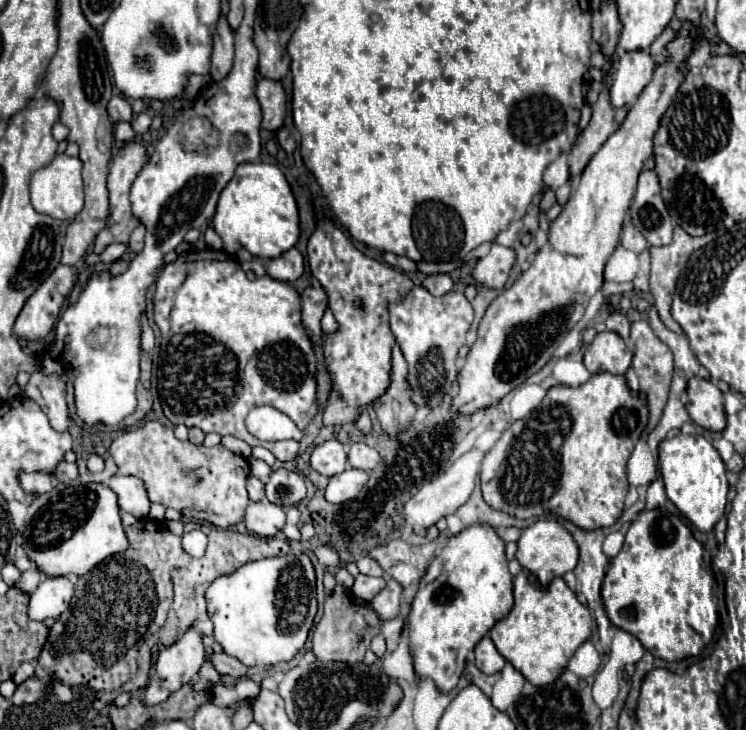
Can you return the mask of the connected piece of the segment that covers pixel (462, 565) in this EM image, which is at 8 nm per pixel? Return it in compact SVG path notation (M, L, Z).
M478 524L448 538L448 544L428 566L404 622L416 678L430 678L440 692L450 692L460 680L468 650L498 620L506 618L512 604L512 576L508 574L504 542L494 528Z

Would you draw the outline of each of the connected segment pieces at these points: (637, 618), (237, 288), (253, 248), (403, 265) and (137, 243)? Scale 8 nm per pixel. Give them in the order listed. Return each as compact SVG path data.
M662 508L642 510L630 524L624 546L618 556L612 558L602 584L602 600L612 624L636 636L648 652L652 652L654 656L658 654L662 660L676 662L688 656L698 656L714 636L718 614L721 621L728 617L724 581L723 586L718 586L716 596L716 580L712 572L706 570L702 554L702 544L692 536L690 528L676 514L670 514Z
M202 250L180 254L174 262L164 266L156 280L154 320L160 330L170 328L164 362L158 366L158 394L162 410L172 424L186 424L188 428L196 426L204 434L232 434L250 446L268 448L280 462L296 458L296 440L262 442L244 426L248 412L264 404L284 412L300 430L304 430L316 414L316 356L300 324L300 296L292 284L274 280L268 274L250 280L240 264L222 252Z
M246 162L236 168L234 178L222 190L212 226L224 240L226 252L235 254L244 248L258 258L276 258L298 242L298 206L284 174L264 162Z
M382 254L384 262L388 262L390 266L398 268L398 270L404 270L404 272L416 272L416 264L410 260L410 258L404 258L404 256L396 256L396 254Z
M140 224L140 226L136 228L136 232L130 236L130 242L128 242L128 248L130 248L132 252L140 252L140 250L142 250L142 246L144 246L144 234L146 234L146 228Z

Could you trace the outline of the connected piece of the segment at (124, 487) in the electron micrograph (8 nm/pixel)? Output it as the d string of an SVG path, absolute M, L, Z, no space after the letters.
M112 476L108 484L116 494L120 508L134 514L136 518L146 518L150 512L150 498L146 494L146 484L134 476Z

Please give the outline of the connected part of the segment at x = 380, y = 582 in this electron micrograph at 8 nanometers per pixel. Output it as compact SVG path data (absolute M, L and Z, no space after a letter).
M358 574L352 592L354 592L356 598L370 602L384 586L386 586L384 578L372 578L372 576L366 576L366 574Z

